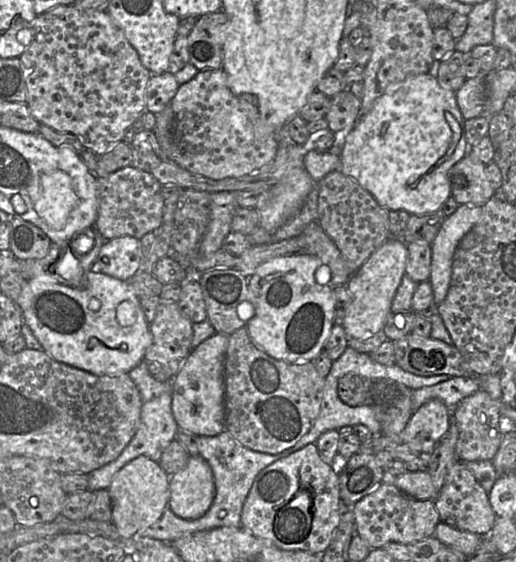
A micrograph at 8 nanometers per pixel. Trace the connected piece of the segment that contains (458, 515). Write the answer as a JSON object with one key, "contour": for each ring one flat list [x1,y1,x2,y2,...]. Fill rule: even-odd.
{"contour":[[458,461,450,469,446,482,437,495,435,505,442,522,478,535,484,535,492,530,497,518,491,507,489,494,462,461]]}

